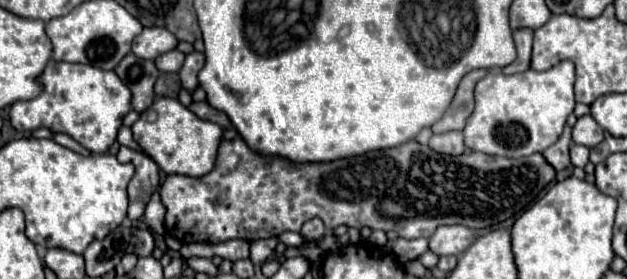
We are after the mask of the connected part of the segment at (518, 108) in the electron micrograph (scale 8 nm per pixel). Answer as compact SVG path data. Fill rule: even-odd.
M560 61L548 71L528 69L516 75L490 71L474 89L476 107L464 125L464 145L472 151L500 157L526 157L542 153L558 141L568 115L574 111L574 65ZM508 125L508 149L498 143L496 129Z

